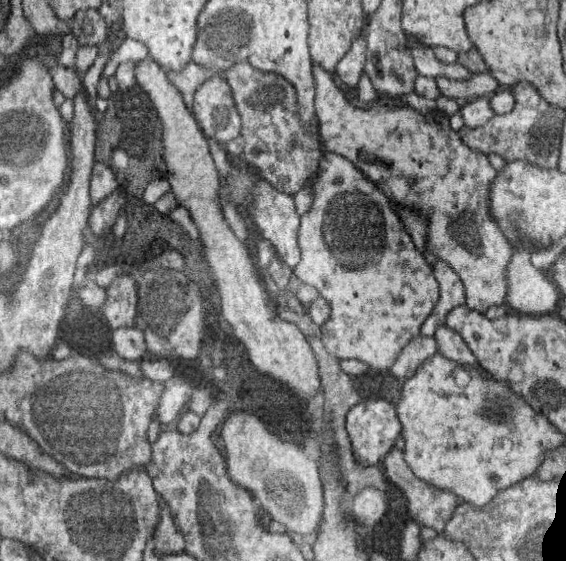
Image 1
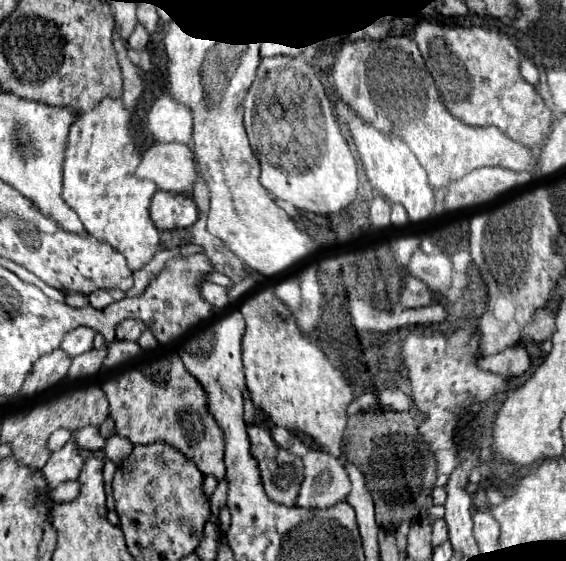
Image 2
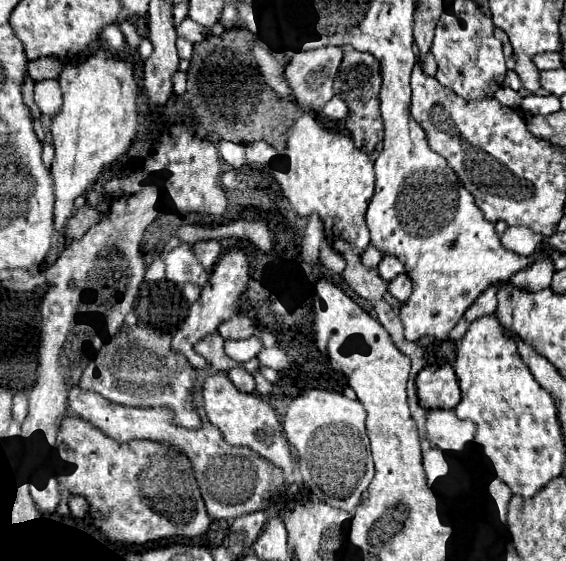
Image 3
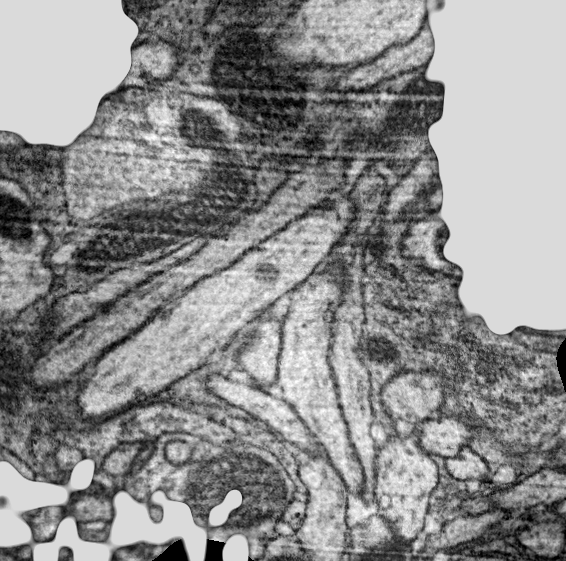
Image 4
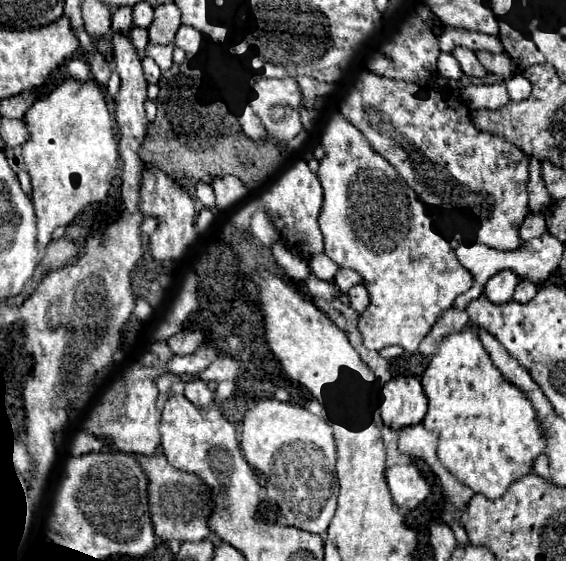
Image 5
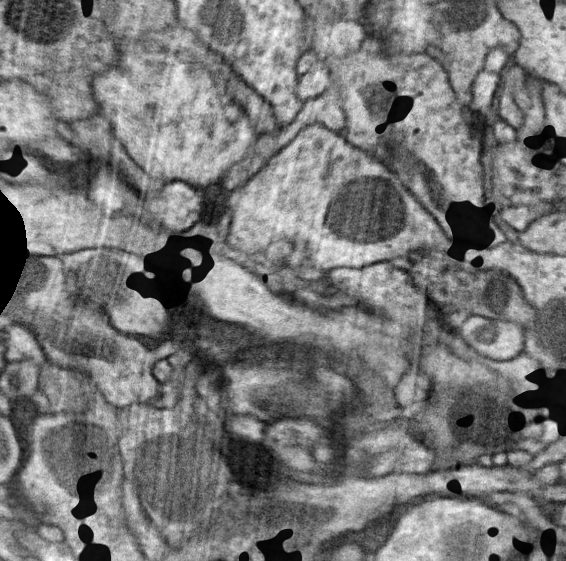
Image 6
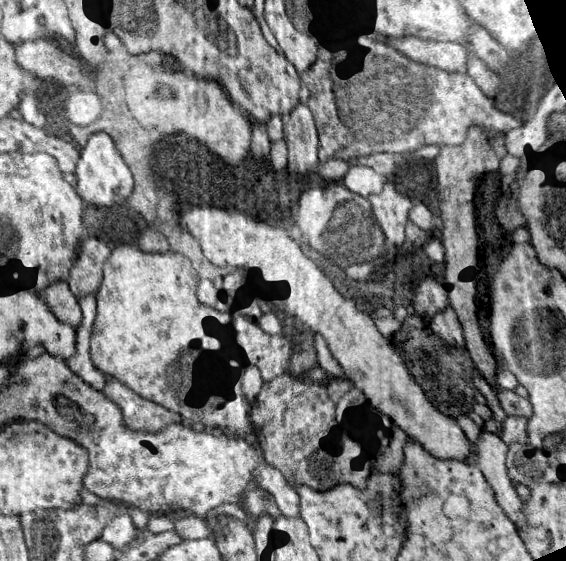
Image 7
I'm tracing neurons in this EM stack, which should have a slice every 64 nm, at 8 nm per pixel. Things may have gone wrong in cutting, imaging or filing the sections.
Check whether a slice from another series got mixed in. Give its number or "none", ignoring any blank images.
4

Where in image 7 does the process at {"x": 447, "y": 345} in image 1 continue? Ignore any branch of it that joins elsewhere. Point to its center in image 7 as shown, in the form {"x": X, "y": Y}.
{"x": 61, "y": 302}

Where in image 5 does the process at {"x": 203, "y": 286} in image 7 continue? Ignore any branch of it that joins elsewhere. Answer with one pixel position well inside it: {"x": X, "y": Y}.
{"x": 360, "y": 297}

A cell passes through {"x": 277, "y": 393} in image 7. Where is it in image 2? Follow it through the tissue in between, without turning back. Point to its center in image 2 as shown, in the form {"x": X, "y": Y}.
{"x": 281, "y": 471}

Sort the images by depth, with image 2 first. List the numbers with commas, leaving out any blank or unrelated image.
2, 3, 5, 6, 1, 7

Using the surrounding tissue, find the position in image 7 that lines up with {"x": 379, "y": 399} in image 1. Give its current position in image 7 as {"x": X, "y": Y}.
{"x": 107, "y": 214}

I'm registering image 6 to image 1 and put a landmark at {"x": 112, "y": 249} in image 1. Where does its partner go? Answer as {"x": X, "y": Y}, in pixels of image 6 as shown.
{"x": 357, "y": 449}

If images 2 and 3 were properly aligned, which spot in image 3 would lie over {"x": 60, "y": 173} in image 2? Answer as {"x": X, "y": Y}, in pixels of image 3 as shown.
{"x": 556, "y": 427}

